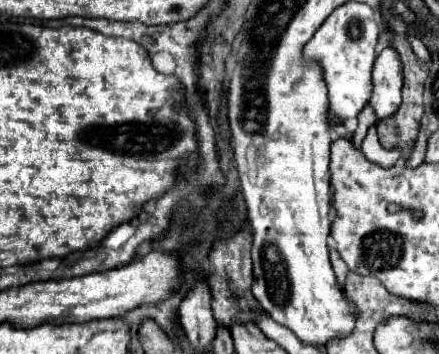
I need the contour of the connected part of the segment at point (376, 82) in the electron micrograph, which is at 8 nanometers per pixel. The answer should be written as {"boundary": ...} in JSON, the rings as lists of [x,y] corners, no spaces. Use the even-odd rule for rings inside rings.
{"boundary":[[[385,48],[373,66],[373,96],[369,100],[371,108],[377,114],[377,120],[393,116],[401,106],[401,86],[403,86],[403,68],[397,60],[397,52]]]}

